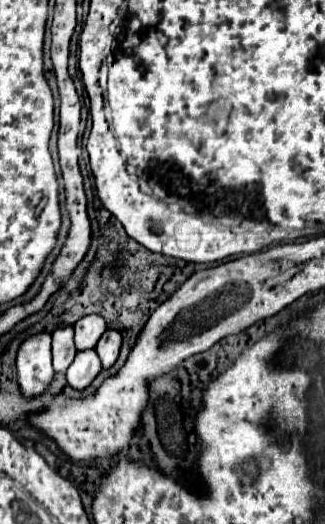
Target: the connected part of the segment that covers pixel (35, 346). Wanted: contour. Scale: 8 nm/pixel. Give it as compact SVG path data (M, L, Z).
M41 333L23 341L17 353L17 381L21 395L27 399L45 395L49 391L53 375L51 335Z

